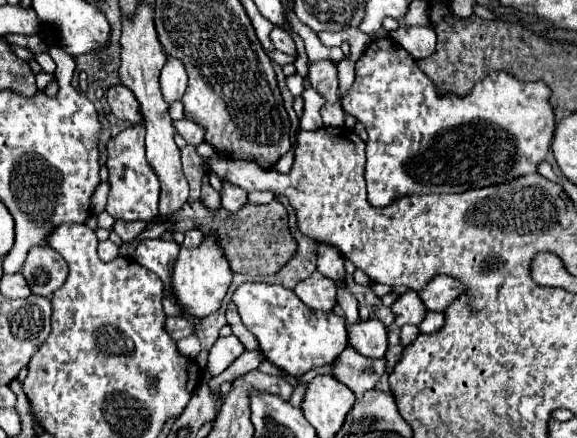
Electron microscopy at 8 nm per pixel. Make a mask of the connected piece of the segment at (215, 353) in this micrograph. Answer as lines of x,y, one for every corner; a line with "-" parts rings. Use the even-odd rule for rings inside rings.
229,335
229,337
219,337
219,339
213,343
213,347
209,349
207,381
213,379
215,375
219,375
221,371
225,371
243,351
245,351
245,347
243,347
241,341
235,339
233,335

